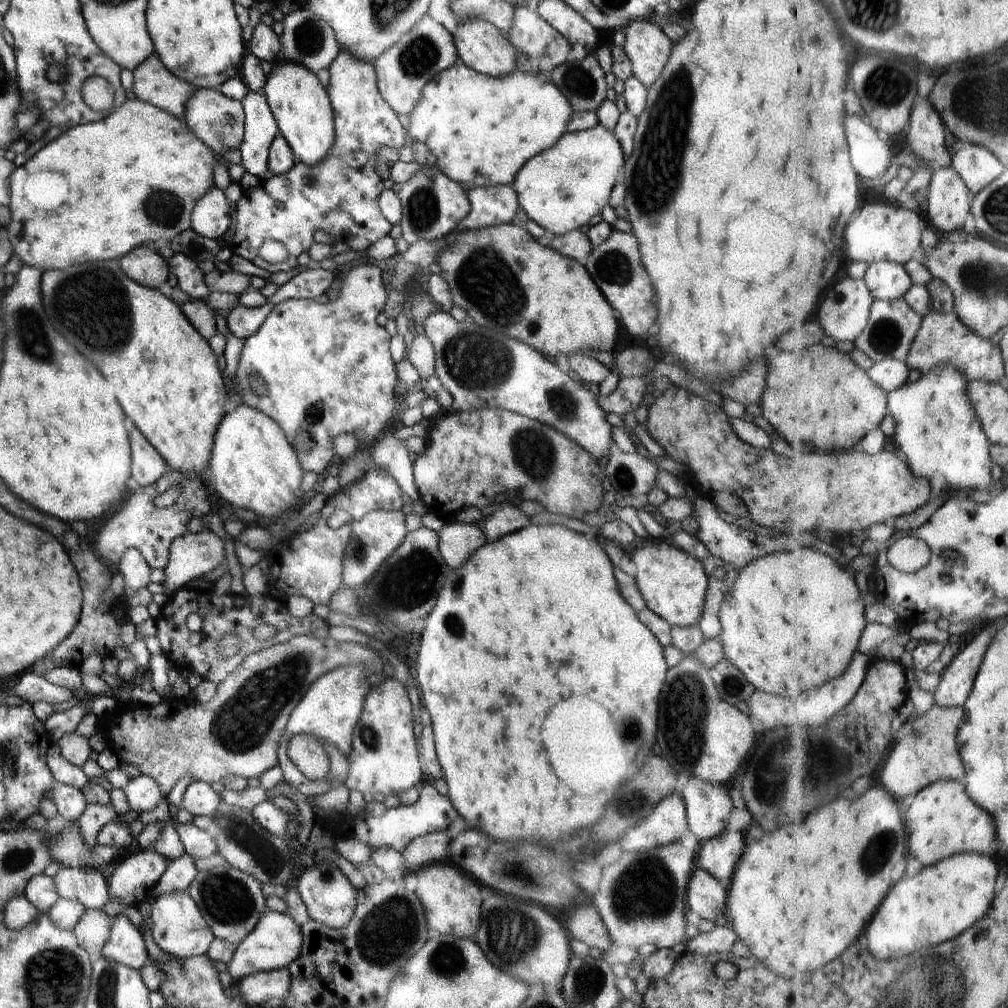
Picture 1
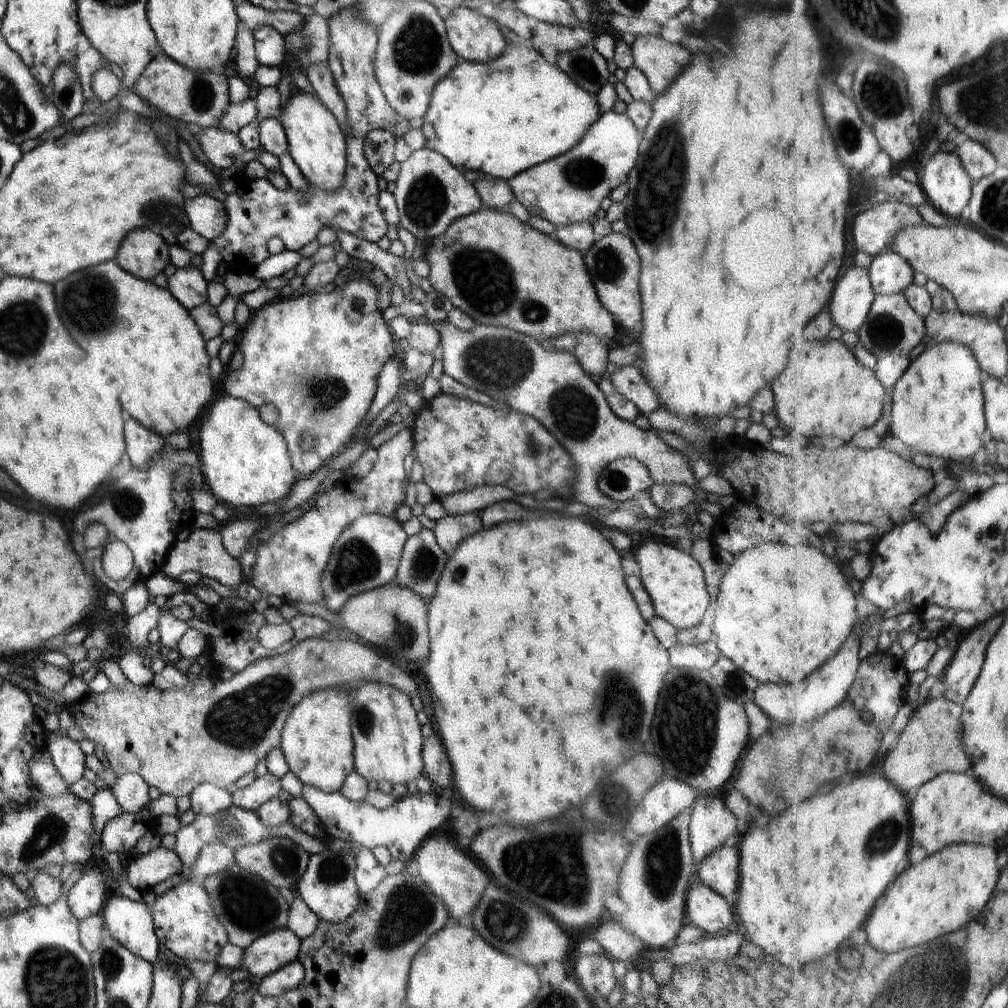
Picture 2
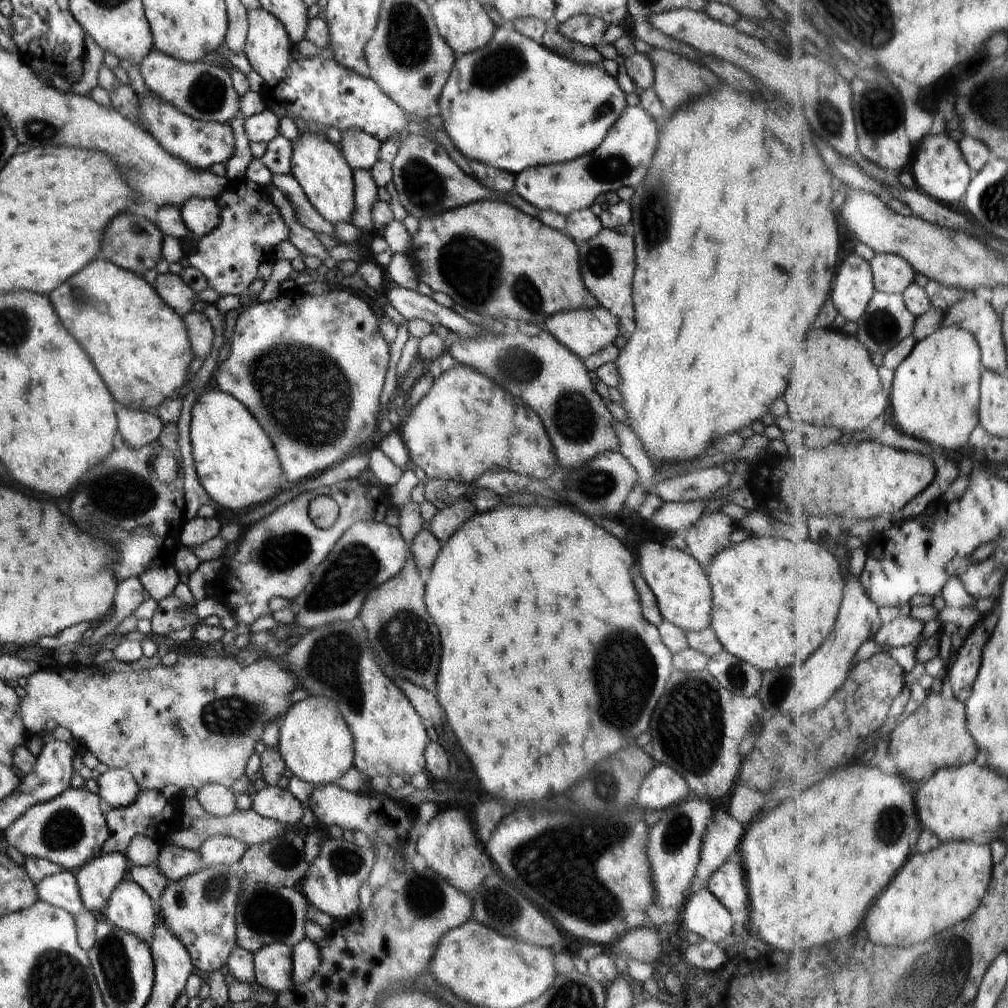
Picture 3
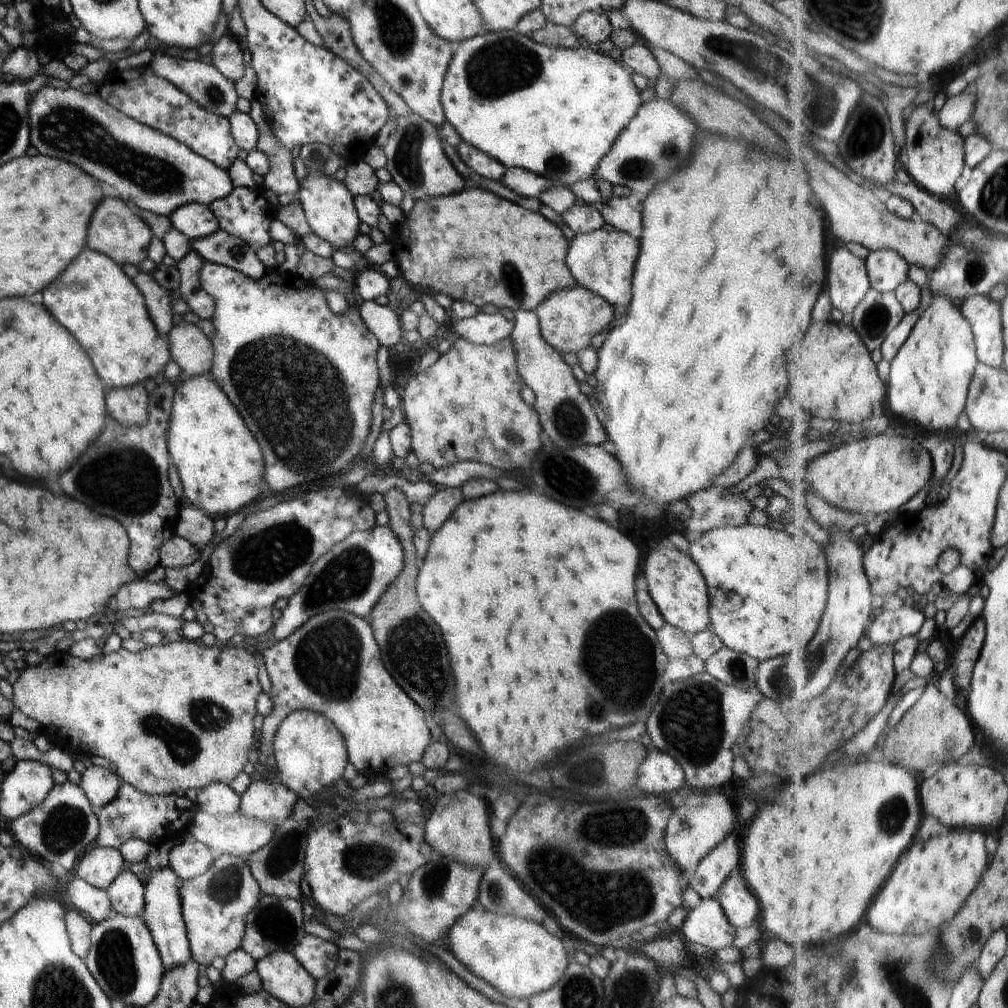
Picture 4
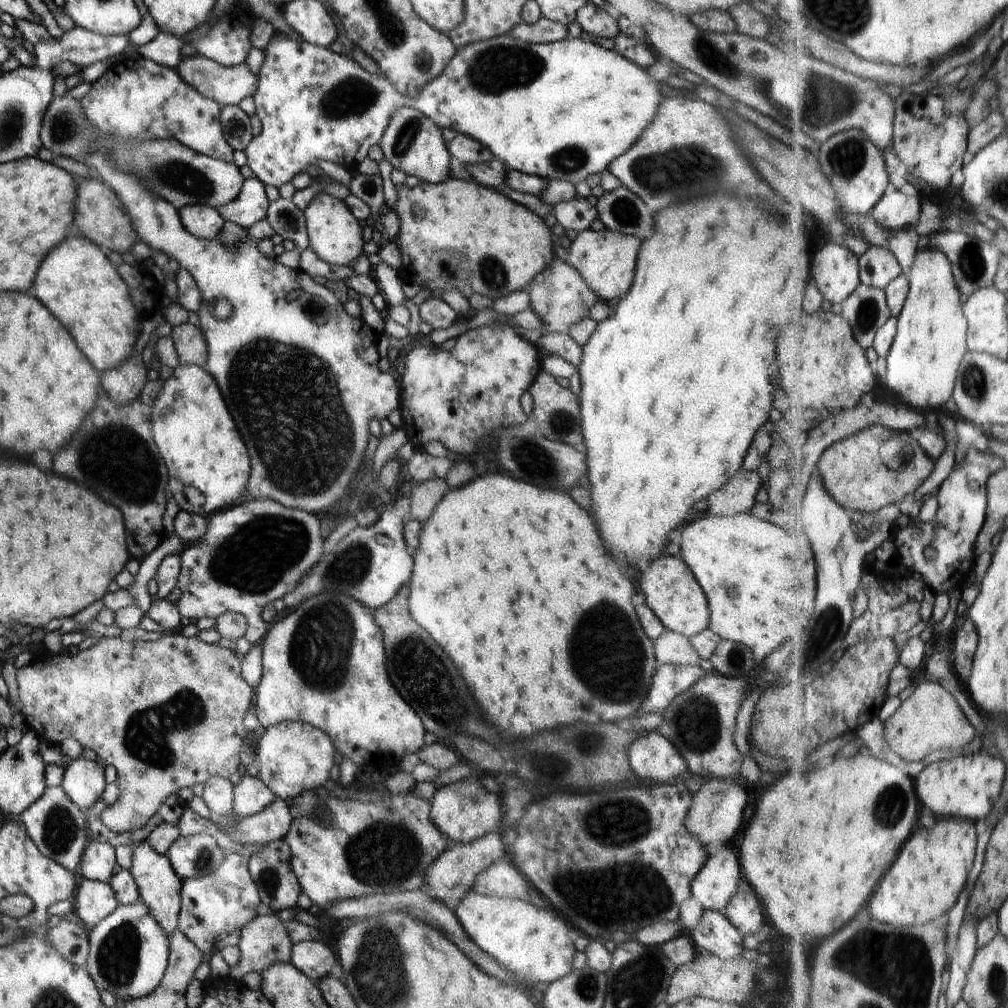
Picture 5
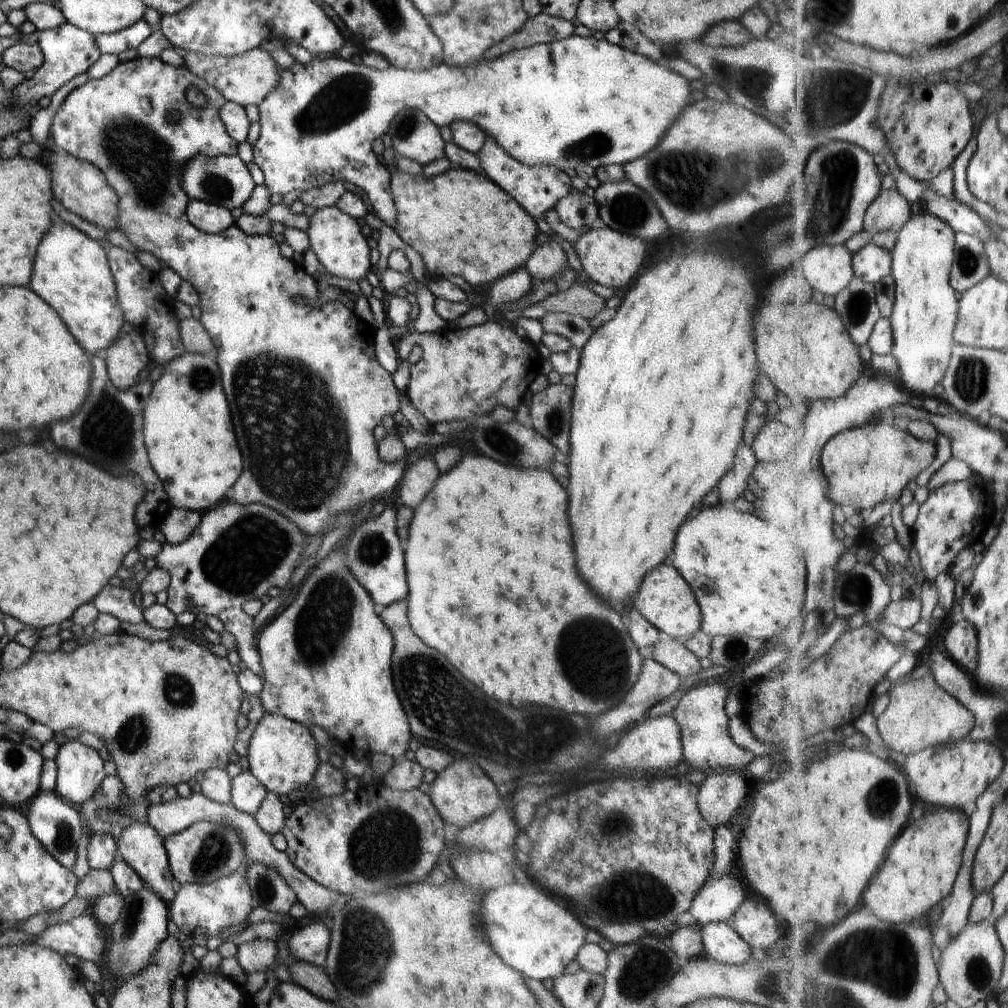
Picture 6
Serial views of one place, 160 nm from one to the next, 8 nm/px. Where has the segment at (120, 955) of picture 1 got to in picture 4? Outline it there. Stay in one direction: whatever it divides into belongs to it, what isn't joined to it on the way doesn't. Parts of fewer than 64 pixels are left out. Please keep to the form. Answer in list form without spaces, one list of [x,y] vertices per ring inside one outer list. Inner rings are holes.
[[[124,869],[107,888],[112,910],[125,917],[140,917],[145,911],[144,881]]]

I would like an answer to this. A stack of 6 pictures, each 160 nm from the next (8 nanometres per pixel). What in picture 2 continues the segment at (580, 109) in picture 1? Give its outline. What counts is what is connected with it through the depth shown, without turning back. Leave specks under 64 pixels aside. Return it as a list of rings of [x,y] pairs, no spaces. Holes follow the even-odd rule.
[[[586,47],[570,52],[555,54],[555,66],[568,75],[580,88],[591,95],[597,95],[602,87],[608,83],[610,72],[607,60],[599,55],[599,52]]]

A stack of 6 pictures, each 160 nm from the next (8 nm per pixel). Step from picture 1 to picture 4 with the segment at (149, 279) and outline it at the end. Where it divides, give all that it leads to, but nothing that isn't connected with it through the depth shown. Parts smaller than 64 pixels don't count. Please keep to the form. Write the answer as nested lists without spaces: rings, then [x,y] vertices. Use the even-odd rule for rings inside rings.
[[[104,197],[92,215],[86,246],[96,252],[109,256],[120,266],[135,264],[136,266],[147,257],[147,250],[154,238],[152,228],[148,225],[148,219],[140,215],[135,208],[120,198]]]

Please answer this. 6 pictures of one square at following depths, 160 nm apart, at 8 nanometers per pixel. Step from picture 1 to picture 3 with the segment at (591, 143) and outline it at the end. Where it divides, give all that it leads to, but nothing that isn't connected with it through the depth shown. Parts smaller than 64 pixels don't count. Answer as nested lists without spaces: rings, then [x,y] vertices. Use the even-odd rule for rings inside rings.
[[[638,106],[626,107],[614,124],[609,126],[606,136],[592,152],[560,164],[525,168],[515,174],[514,191],[538,210],[553,210],[565,217],[571,212],[590,209],[602,194],[624,187],[636,188],[642,182],[643,176],[646,176],[647,166],[654,156],[658,133],[659,128],[656,121],[645,110]]]

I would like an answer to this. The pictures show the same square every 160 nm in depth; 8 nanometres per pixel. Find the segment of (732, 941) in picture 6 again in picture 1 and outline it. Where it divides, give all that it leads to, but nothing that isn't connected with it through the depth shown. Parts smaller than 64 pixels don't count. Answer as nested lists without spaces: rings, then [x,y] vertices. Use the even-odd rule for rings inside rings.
[[[697,865],[688,879],[685,902],[688,909],[710,922],[727,915],[727,890],[715,876]]]

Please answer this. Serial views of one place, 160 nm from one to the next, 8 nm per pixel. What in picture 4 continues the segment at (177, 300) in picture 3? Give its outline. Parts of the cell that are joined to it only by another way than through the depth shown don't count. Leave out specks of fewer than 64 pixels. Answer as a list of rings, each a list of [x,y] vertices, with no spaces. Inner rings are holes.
[[[140,272],[132,280],[144,297],[146,308],[157,331],[160,334],[168,334],[174,320],[170,291],[160,286],[151,274]]]

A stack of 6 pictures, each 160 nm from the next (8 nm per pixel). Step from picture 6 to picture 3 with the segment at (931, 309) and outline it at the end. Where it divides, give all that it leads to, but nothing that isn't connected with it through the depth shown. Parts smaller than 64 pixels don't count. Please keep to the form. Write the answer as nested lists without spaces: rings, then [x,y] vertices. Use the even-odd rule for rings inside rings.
[[[942,326],[918,342],[914,352],[895,372],[894,396],[889,414],[910,434],[920,436],[950,452],[968,446],[972,432],[980,424],[980,398],[984,370],[983,352],[970,330]]]

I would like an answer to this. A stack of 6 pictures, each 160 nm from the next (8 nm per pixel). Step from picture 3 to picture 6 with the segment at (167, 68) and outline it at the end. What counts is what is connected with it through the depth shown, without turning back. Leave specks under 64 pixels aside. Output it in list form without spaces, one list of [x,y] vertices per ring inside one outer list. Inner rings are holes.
[[[256,47],[241,55],[233,57],[206,56],[200,53],[176,48],[176,52],[184,60],[184,66],[198,78],[211,84],[227,101],[239,104],[240,106],[258,106],[264,97],[273,91],[274,87],[281,81],[281,67],[270,57],[268,51]]]

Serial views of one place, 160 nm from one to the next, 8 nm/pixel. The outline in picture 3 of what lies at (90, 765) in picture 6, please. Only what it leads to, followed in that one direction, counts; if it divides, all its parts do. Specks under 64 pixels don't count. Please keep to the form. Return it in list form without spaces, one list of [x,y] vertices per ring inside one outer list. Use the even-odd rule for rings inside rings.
[[[104,769],[97,778],[100,798],[107,806],[126,808],[138,796],[141,788],[135,781],[133,774],[126,769]]]

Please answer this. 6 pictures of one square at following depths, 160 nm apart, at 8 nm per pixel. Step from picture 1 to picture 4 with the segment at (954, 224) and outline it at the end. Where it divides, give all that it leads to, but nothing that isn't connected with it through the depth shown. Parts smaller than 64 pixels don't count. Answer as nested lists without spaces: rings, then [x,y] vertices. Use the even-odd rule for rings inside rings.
[[[931,105],[920,106],[918,110],[911,114],[906,122],[907,129],[909,130],[905,148],[908,155],[907,172],[912,177],[912,180],[933,195],[955,200],[957,195],[955,191],[956,182],[962,178],[964,166],[967,165],[967,138],[964,138],[957,130],[946,128],[942,124],[940,113],[934,111]]]

